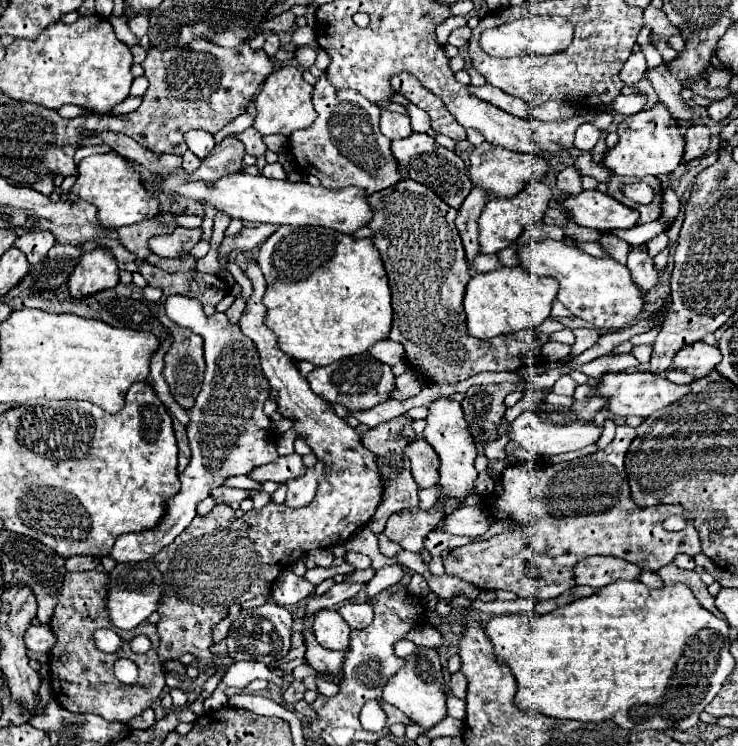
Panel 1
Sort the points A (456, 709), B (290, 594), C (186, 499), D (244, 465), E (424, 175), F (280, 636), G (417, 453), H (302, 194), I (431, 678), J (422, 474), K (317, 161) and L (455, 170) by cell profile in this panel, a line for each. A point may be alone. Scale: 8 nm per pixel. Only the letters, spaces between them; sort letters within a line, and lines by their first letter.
A
B
C D
E L
F
G J
H
I
K

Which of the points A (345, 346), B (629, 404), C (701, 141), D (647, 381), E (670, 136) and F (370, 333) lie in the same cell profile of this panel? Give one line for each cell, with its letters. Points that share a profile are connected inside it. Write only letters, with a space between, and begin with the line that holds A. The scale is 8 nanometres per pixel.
A F
B D
C
E

